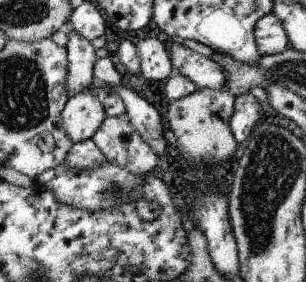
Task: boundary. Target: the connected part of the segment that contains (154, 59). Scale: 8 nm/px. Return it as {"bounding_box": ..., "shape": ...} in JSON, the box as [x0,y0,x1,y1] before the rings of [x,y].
{"bounding_box":[135,37,173,81],"shape":[[[146,37],[139,40],[135,47],[140,61],[140,73],[145,79],[161,81],[173,69],[167,57],[167,45],[156,38]]]}

